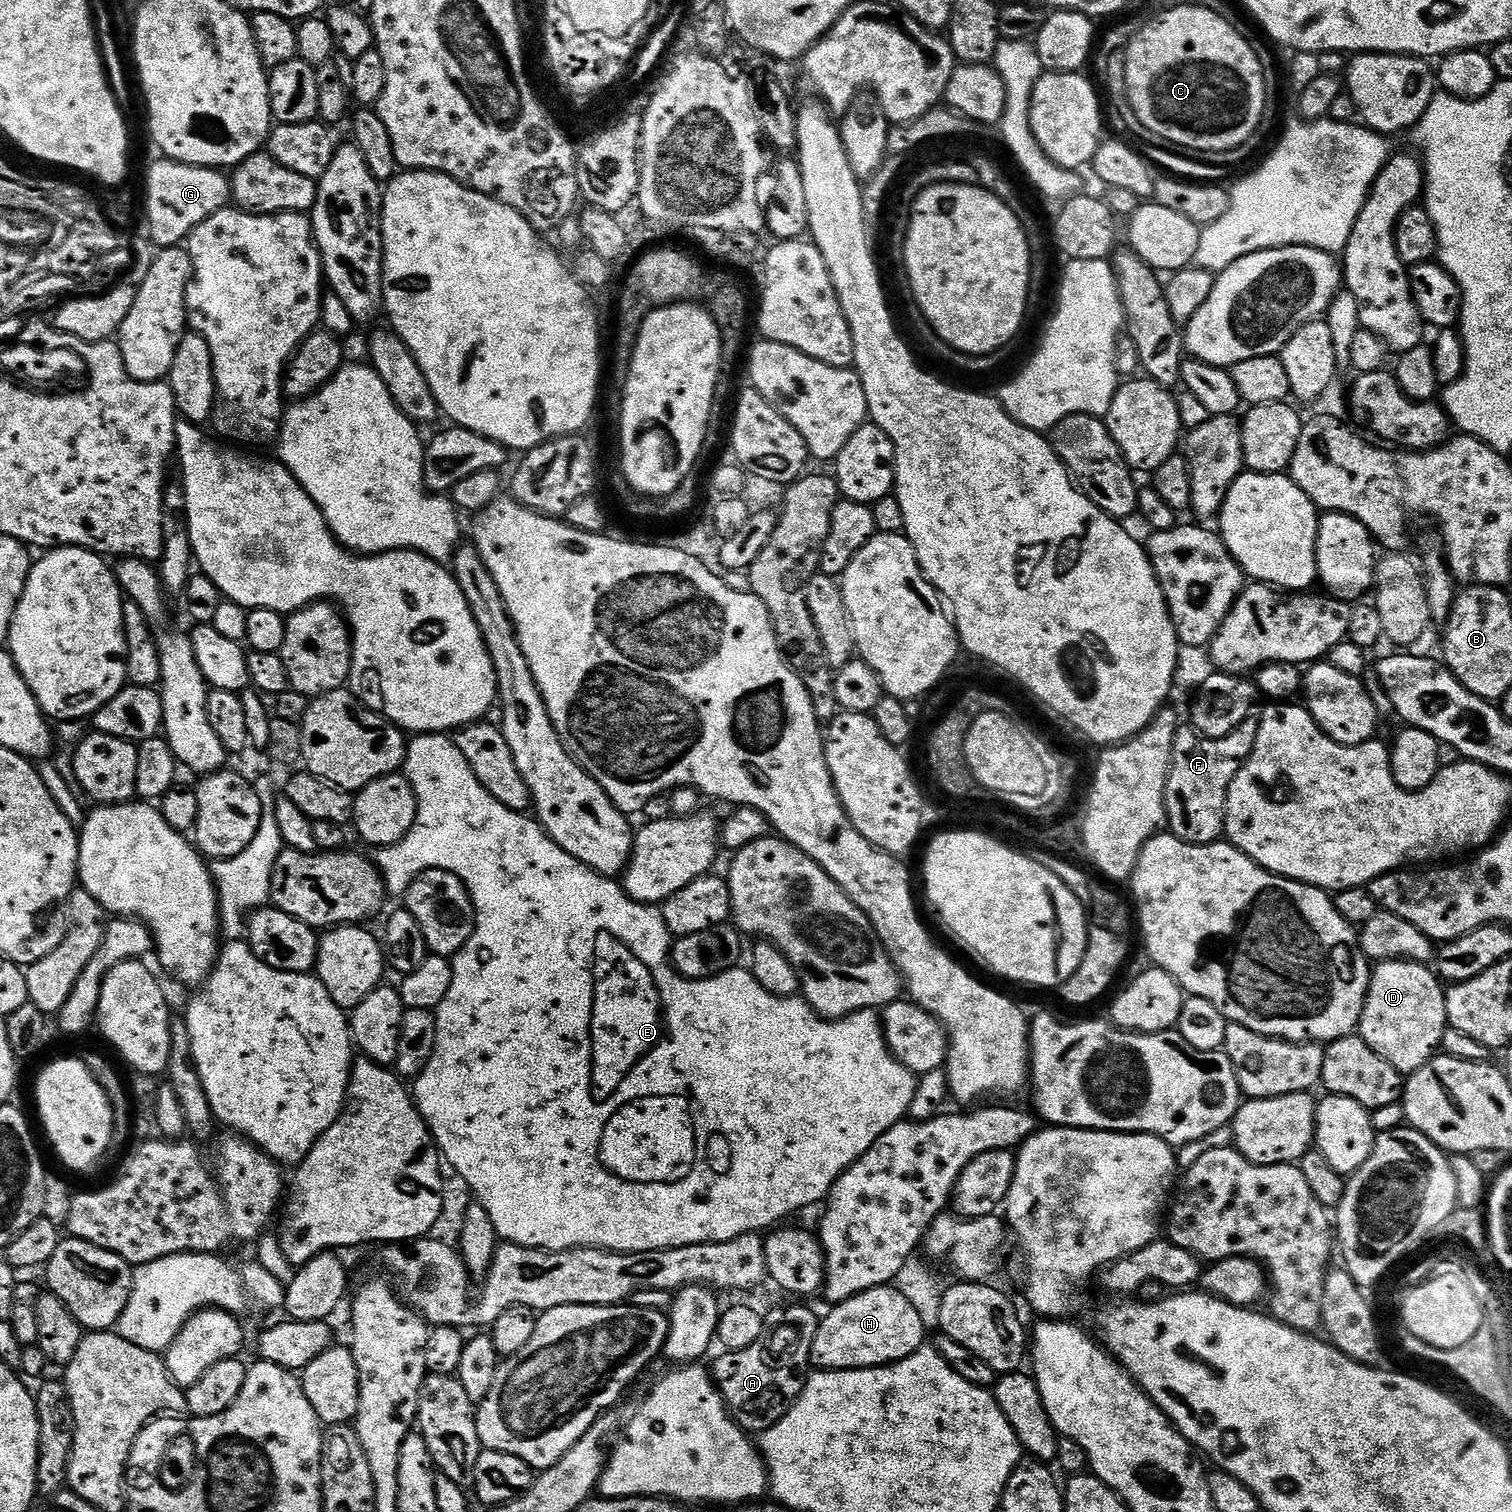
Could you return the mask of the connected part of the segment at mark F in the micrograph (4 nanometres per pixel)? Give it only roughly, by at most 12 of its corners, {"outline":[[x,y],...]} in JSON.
{"outline":[[1259,719],[1215,740],[1177,727],[1164,795],[1171,835],[1225,835],[1230,782]]}

